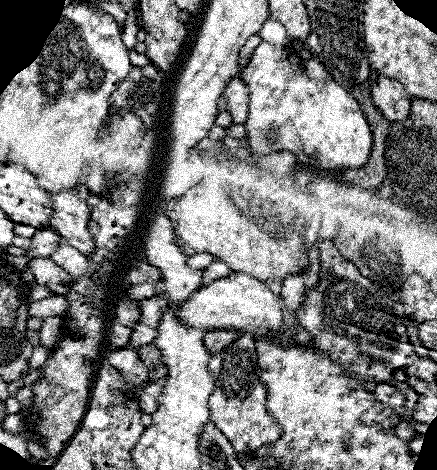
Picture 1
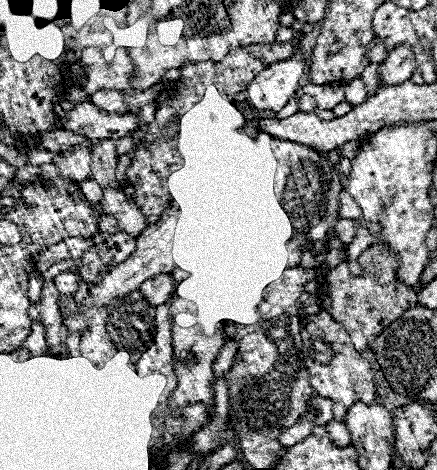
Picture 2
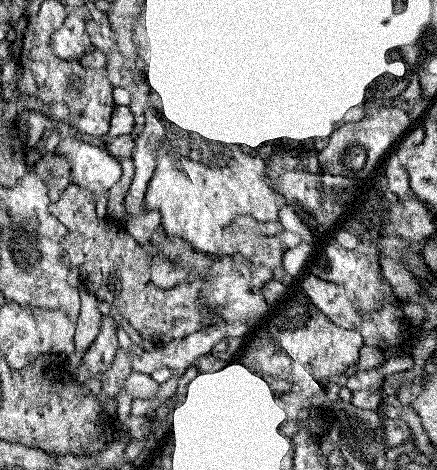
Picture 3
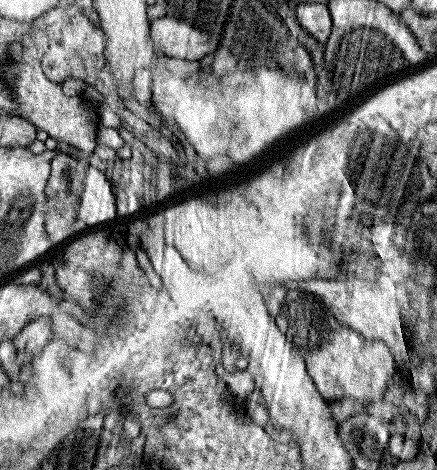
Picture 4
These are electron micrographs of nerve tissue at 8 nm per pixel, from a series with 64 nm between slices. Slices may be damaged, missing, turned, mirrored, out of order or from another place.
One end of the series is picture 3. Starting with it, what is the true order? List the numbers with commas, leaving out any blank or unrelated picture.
3, 2, 4, 1

